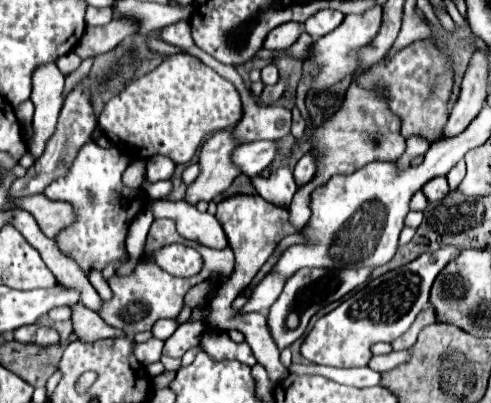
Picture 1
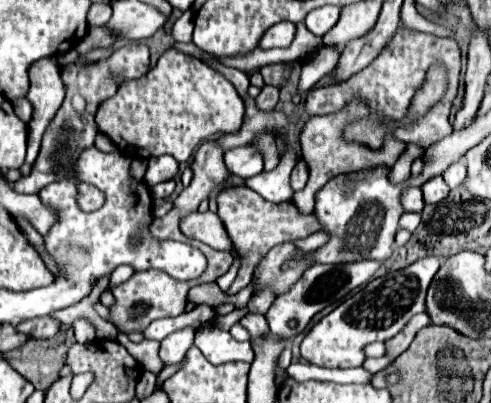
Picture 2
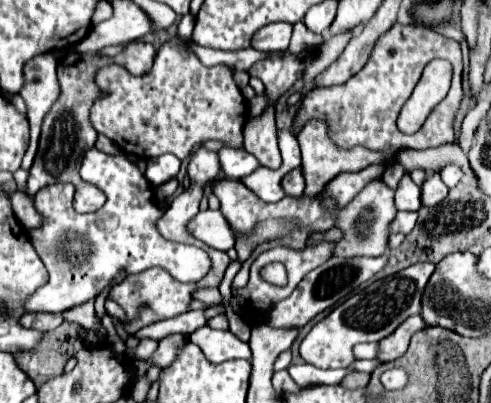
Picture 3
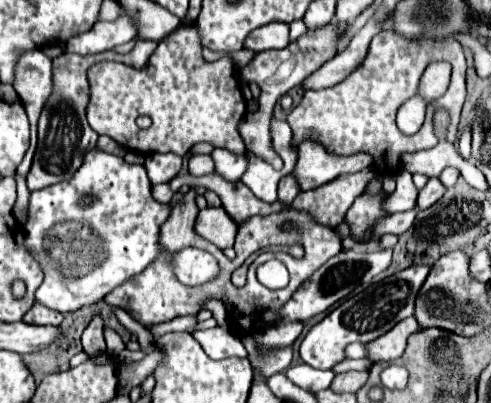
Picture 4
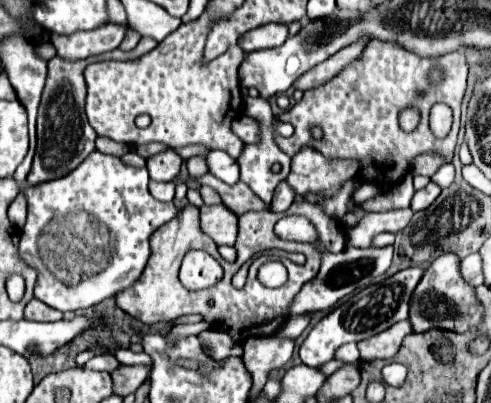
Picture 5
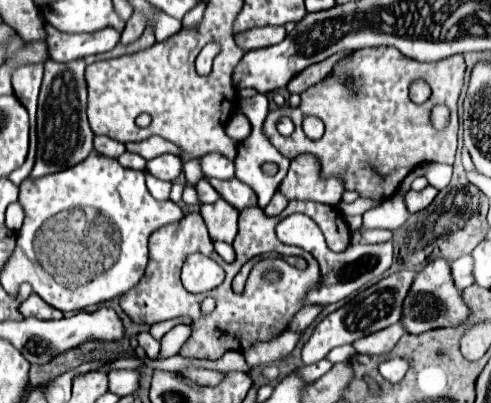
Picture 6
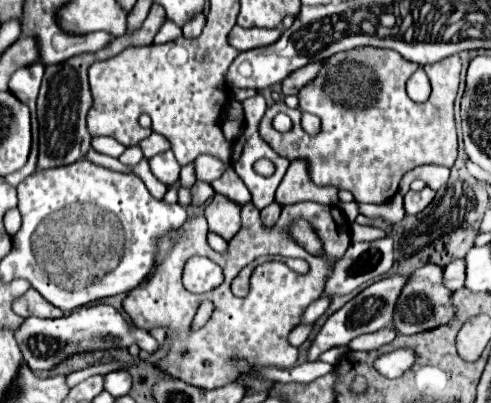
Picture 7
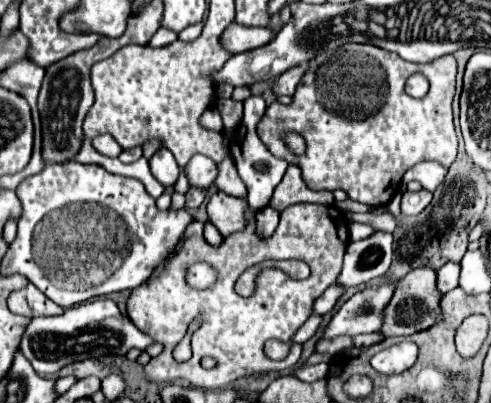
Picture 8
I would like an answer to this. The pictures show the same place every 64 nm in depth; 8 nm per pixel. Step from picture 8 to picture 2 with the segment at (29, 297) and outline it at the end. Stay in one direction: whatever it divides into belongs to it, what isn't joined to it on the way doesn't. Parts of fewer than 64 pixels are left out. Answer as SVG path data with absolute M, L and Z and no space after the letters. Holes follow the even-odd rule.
M34 318L34 320L24 320L16 326L16 330L20 330L22 334L30 336L30 338L52 338L58 332L58 322L52 318Z

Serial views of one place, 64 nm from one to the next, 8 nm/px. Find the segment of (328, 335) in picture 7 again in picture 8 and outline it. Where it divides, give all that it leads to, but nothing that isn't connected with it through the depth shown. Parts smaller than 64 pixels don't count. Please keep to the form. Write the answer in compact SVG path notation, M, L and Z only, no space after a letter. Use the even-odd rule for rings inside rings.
M396 282L376 284L356 292L328 322L322 338L334 340L338 336L358 336L364 332L378 332L384 320L384 308L392 300Z

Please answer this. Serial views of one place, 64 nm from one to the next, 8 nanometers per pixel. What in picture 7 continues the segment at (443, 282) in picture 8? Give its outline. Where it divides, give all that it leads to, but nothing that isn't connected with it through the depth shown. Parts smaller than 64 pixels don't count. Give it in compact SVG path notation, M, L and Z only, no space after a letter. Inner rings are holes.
M454 260L444 268L444 284L452 292L464 286L464 260Z

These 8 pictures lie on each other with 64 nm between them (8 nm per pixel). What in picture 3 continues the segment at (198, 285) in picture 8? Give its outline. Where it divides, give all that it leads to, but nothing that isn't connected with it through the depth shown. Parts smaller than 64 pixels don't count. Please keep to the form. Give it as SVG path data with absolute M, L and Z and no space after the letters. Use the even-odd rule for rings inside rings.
M90 148L82 160L80 176L106 194L106 204L92 214L80 214L74 210L72 184L52 184L34 196L36 210L44 216L44 224L38 230L30 230L30 242L44 260L50 280L24 302L24 312L58 314L78 306L98 296L124 268L128 274L138 274L152 266L160 266L178 282L198 282L206 276L210 270L210 258L204 250L170 242L160 236L156 230L156 220L162 216L162 212L158 208L154 190L144 174L126 156L110 156ZM68 236L84 236L84 248L88 248L88 256L84 256L80 264L72 264Z

